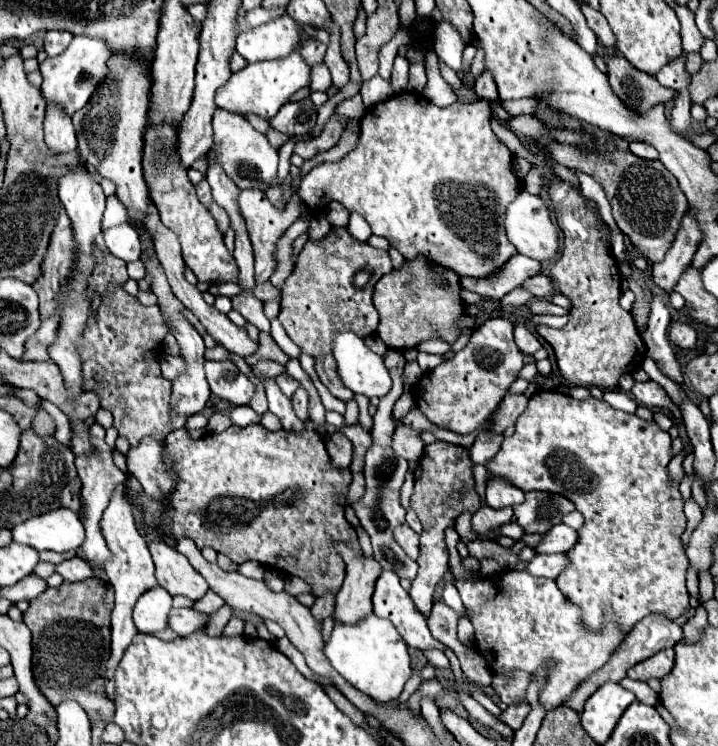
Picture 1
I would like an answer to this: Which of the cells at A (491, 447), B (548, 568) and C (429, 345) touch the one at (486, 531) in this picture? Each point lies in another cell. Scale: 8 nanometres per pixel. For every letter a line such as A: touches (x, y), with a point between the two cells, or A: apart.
A: apart
B: apart
C: apart

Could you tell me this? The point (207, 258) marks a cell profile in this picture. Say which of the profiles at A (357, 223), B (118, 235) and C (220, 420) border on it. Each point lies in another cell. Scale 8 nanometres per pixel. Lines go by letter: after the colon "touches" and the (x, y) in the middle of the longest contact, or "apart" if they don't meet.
A: apart
B: apart
C: apart

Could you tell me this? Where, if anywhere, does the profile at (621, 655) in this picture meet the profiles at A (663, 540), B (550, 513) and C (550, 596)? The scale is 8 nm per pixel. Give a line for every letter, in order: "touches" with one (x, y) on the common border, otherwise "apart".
A: touches (650, 614)
B: apart
C: touches (594, 670)

